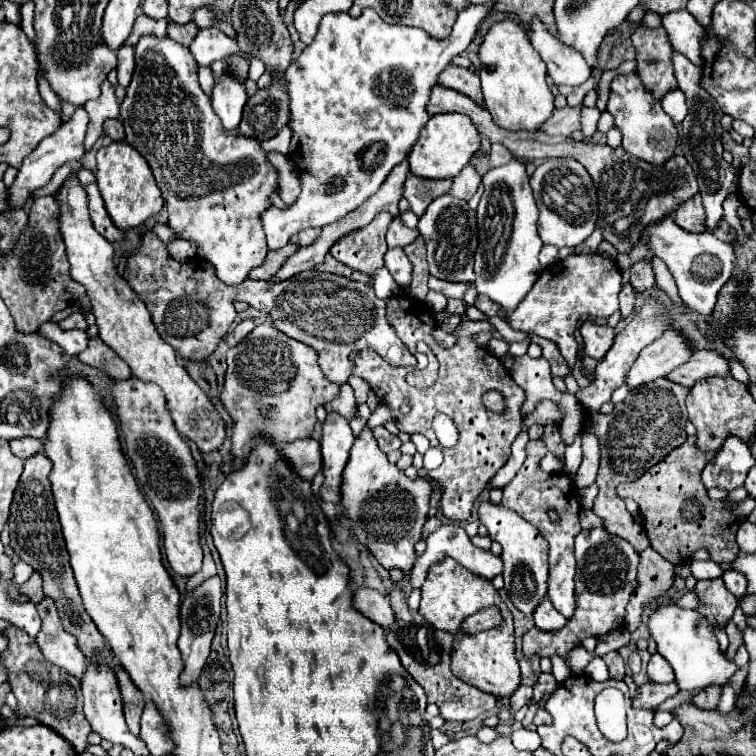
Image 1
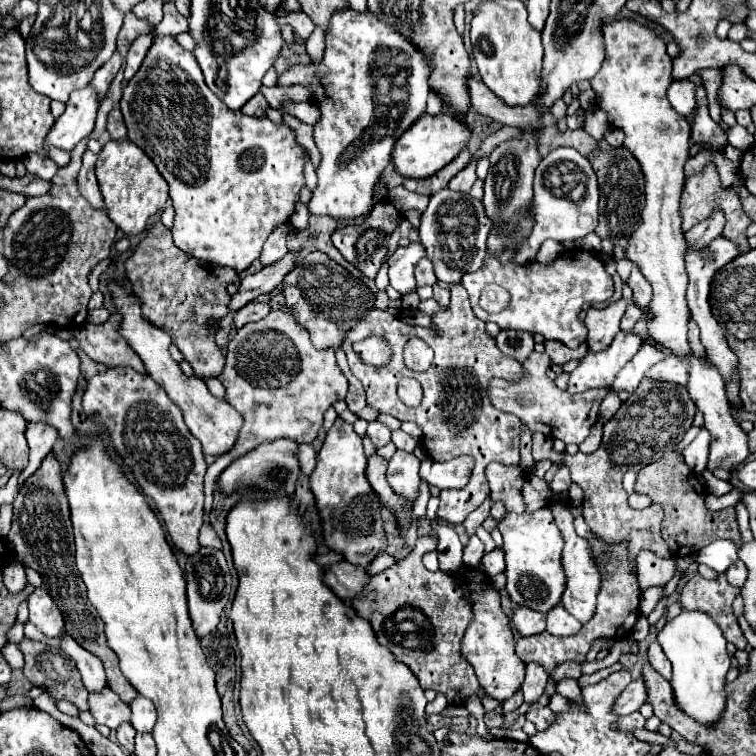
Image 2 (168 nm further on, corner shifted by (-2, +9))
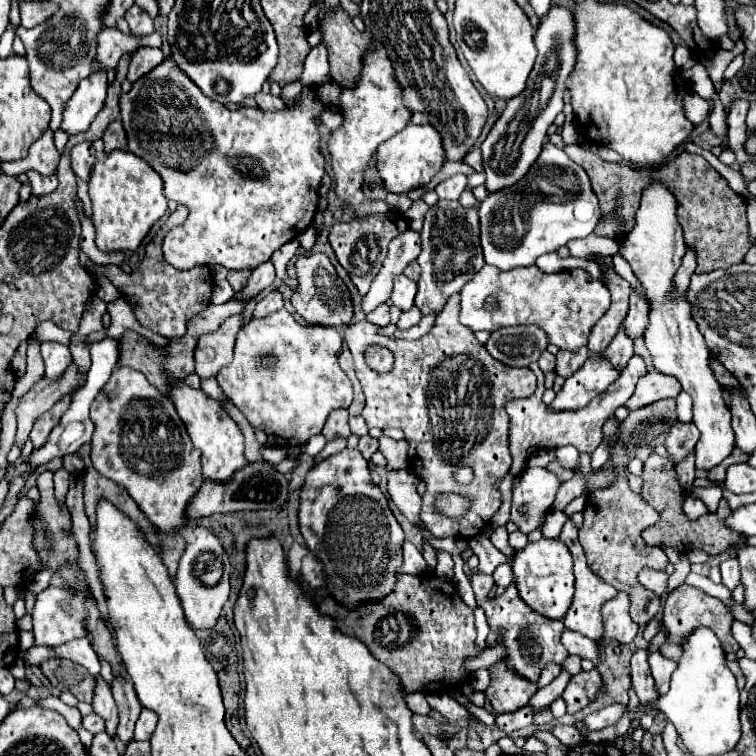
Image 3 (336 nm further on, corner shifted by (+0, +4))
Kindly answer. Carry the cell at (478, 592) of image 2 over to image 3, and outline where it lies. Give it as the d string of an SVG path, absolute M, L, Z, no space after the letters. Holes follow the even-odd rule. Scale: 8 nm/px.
M497 662L491 666L491 684L485 690L485 696L497 714L507 714L527 706L537 690L537 684L513 674L505 662Z

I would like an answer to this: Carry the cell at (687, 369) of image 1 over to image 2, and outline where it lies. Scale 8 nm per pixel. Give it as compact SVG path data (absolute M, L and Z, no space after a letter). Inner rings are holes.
M667 355L663 361L659 361L657 365L653 365L645 377L653 379L653 381L669 381L669 383L679 383L679 385L687 385L687 373L689 365L687 365L687 357L679 359L675 355Z

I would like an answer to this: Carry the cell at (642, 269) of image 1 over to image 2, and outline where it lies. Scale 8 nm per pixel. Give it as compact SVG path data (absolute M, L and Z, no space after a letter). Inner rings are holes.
M635 265L631 271L631 277L627 279L627 285L633 289L633 301L641 307L647 309L649 301L651 301L651 285L649 281L643 277L643 273L639 271L639 267Z

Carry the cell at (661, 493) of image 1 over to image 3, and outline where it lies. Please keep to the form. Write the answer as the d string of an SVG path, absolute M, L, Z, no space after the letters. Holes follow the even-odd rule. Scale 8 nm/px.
M651 454L643 464L643 476L641 478L643 478L643 490L641 490L643 500L647 500L659 512L657 524L653 524L651 528L647 528L643 532L643 538L645 538L647 544L651 544L651 546L667 544L667 546L677 548L679 552L687 552L687 550L693 550L693 548L703 548L707 554L717 556L741 538L741 534L737 534L737 532L733 532L725 526L725 518L731 514L731 508L729 508L725 498L721 500L719 510L715 514L705 514L699 520L687 520L685 518L681 506L683 506L683 500L687 498L687 492L677 482L673 462L667 462L665 458L661 458L657 454Z

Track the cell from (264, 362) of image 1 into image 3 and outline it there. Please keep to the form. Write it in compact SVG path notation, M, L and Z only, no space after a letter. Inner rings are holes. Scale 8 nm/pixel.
M277 310L265 318L251 318L235 340L235 354L229 366L217 374L217 382L227 398L243 412L263 446L303 446L315 434L321 434L329 414L337 408L349 408L353 400L353 386L347 374L339 368L337 356L341 352L341 334L329 326L309 326L295 320L291 312Z

